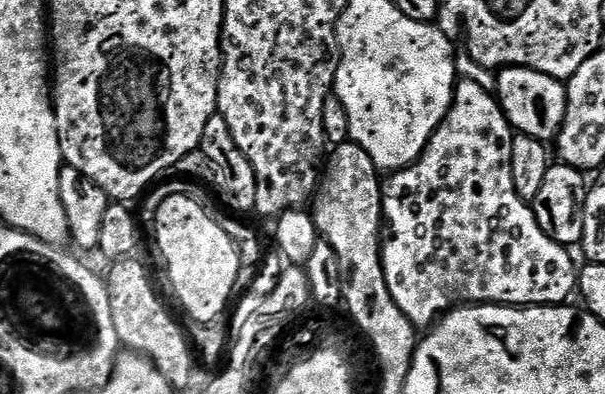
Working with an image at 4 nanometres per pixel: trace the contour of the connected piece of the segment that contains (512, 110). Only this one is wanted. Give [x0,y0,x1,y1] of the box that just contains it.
[495,67,567,141]

